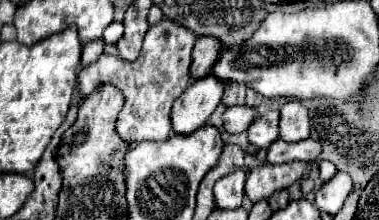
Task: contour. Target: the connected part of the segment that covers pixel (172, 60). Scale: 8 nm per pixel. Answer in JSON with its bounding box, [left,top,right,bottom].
[77,18,195,142]

